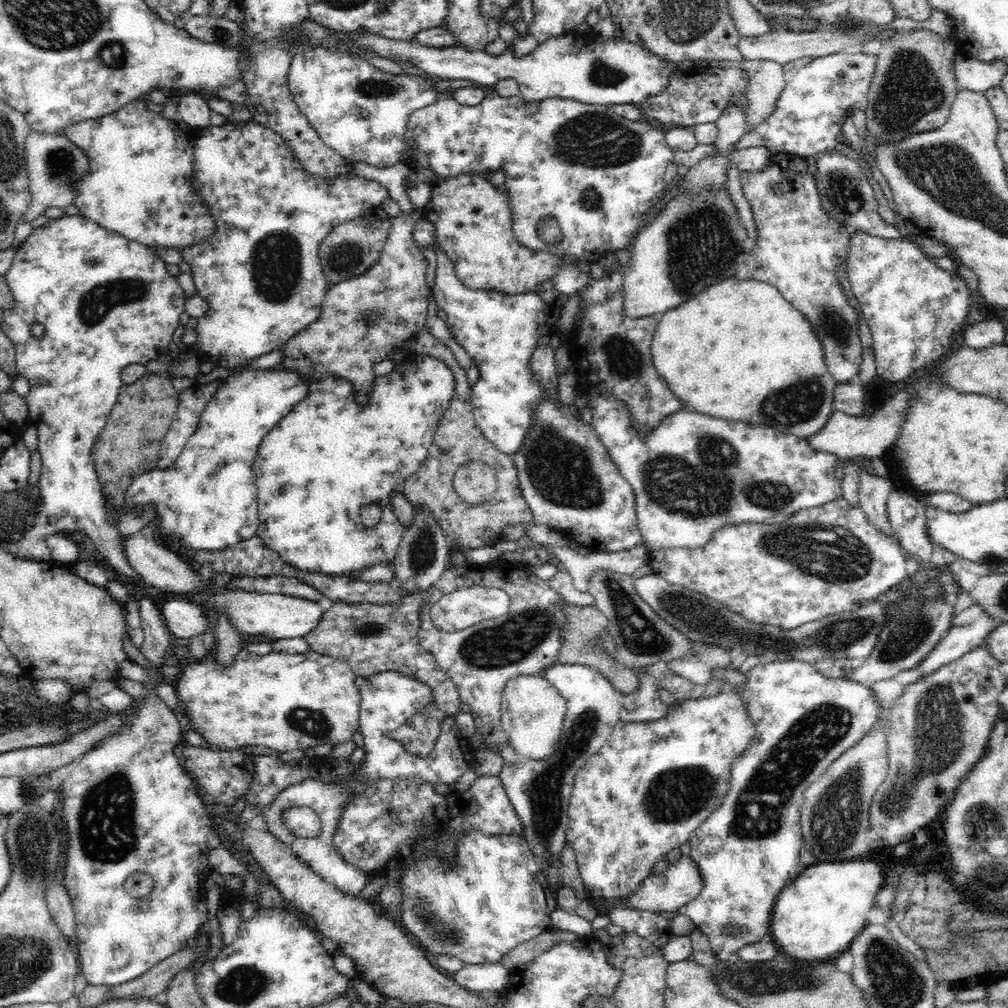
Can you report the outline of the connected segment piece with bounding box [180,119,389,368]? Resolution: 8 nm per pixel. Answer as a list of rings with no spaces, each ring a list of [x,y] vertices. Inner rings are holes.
[[[229,119],[225,121],[224,125],[206,126],[204,129],[197,130],[197,132],[199,135],[196,138],[196,142],[194,142],[193,151],[194,173],[191,176],[192,189],[198,193],[198,197],[202,197],[202,205],[209,210],[211,219],[215,224],[215,231],[209,237],[206,237],[206,240],[180,249],[184,259],[183,262],[188,263],[192,269],[191,275],[197,295],[206,300],[207,306],[209,306],[206,314],[197,320],[195,348],[199,350],[202,360],[212,362],[215,367],[234,368],[248,359],[258,358],[258,356],[274,352],[274,350],[280,350],[287,340],[290,340],[298,332],[302,332],[306,326],[318,320],[318,316],[322,312],[324,296],[326,296],[326,292],[331,285],[321,268],[321,261],[319,260],[320,242],[334,230],[334,226],[350,222],[350,220],[362,216],[364,212],[380,207],[381,203],[386,198],[389,198],[389,195],[388,191],[379,182],[356,175],[338,175],[328,179],[308,173],[302,167],[300,160],[294,155],[289,145],[282,139],[282,136],[252,119],[249,121],[233,121]]]

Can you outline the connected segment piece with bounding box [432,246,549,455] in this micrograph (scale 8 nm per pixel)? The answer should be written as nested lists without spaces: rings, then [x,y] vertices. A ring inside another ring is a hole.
[[[437,246],[433,256],[436,306],[446,312],[445,323],[451,336],[478,368],[478,380],[471,388],[476,424],[500,452],[514,454],[524,444],[534,422],[535,405],[543,400],[542,387],[530,369],[530,358],[538,340],[549,333],[546,325],[548,303],[534,292],[509,294],[468,288],[455,275],[454,264]]]

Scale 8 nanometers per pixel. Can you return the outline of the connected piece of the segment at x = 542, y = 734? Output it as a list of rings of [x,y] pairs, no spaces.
[[[542,674],[518,676],[507,682],[501,698],[501,721],[519,759],[546,760],[559,750],[567,702]]]

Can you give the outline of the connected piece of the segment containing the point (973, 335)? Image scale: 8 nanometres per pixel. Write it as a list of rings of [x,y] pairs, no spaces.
[[[992,315],[963,330],[962,344],[970,348],[988,348],[988,346],[1002,343],[1006,331],[1003,318]]]

